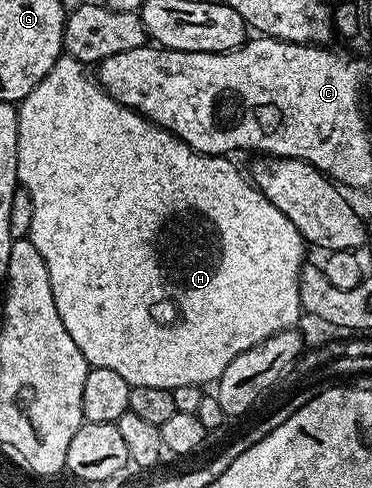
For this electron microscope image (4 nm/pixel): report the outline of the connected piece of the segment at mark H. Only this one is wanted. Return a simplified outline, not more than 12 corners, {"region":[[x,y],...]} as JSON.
{"region":[[65,55],[27,235],[94,368],[211,385],[297,327],[302,234]]}

